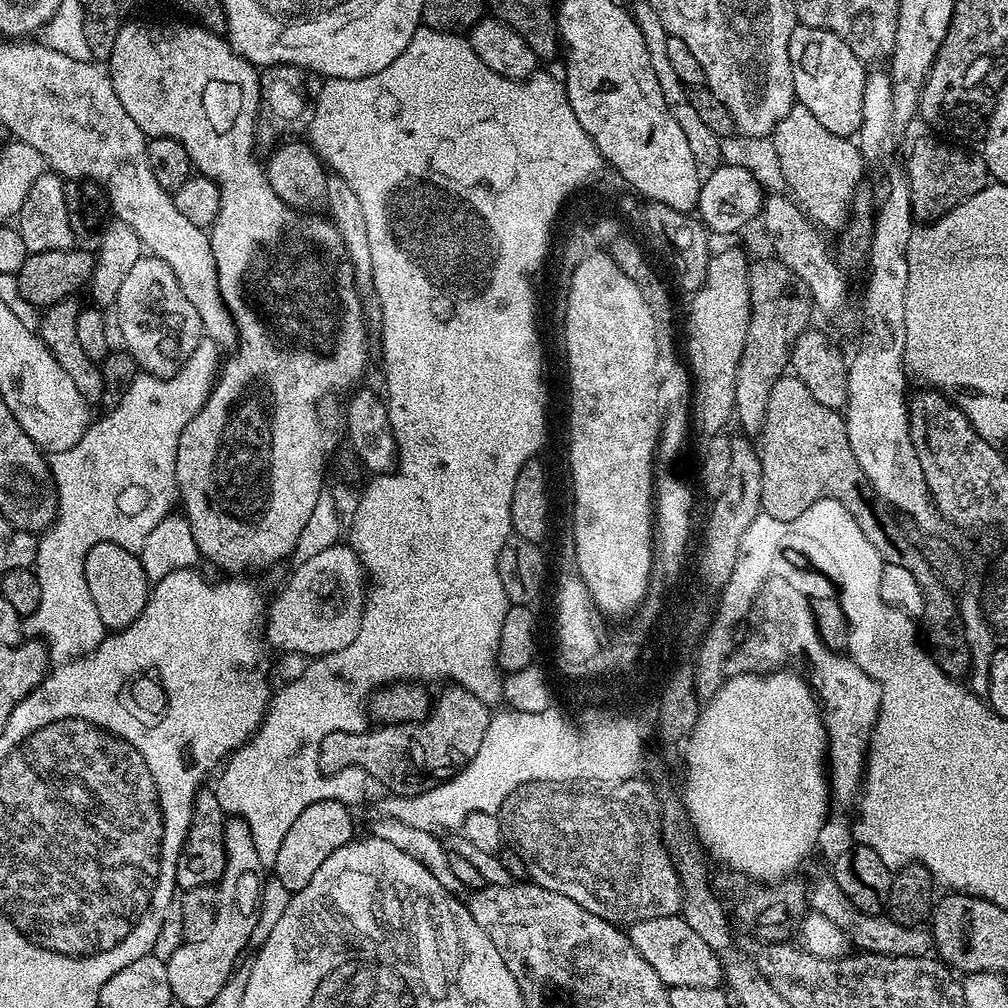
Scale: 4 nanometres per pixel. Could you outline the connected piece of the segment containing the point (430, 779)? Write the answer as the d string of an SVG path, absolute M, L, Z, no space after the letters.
M448 686L444 693L435 697L428 716L414 724L385 724L363 732L331 732L320 743L320 758L326 762L329 773L343 768L361 767L373 781L389 788L392 796L417 796L432 785L452 779L478 754L482 738L486 738L486 726L490 719L489 705L482 703L470 690Z

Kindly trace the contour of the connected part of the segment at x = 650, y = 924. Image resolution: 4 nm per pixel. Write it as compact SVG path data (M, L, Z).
M683 915L650 918L627 929L628 941L654 966L654 974L662 978L668 988L674 986L702 986L703 988L718 988L725 983L724 966L714 950L702 942L702 938L683 918Z

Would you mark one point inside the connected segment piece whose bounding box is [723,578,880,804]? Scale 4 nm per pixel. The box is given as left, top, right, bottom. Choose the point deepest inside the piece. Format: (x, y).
(781, 621)

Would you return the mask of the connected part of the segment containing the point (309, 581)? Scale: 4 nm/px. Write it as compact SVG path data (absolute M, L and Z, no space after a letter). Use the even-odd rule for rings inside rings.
M337 542L319 554L314 554L314 558L301 560L295 566L297 568L285 582L284 589L273 600L271 597L267 605L266 619L262 624L267 643L284 652L301 652L304 658L319 658L338 650L346 650L346 646L358 638L366 599L366 573L359 554L347 543Z

